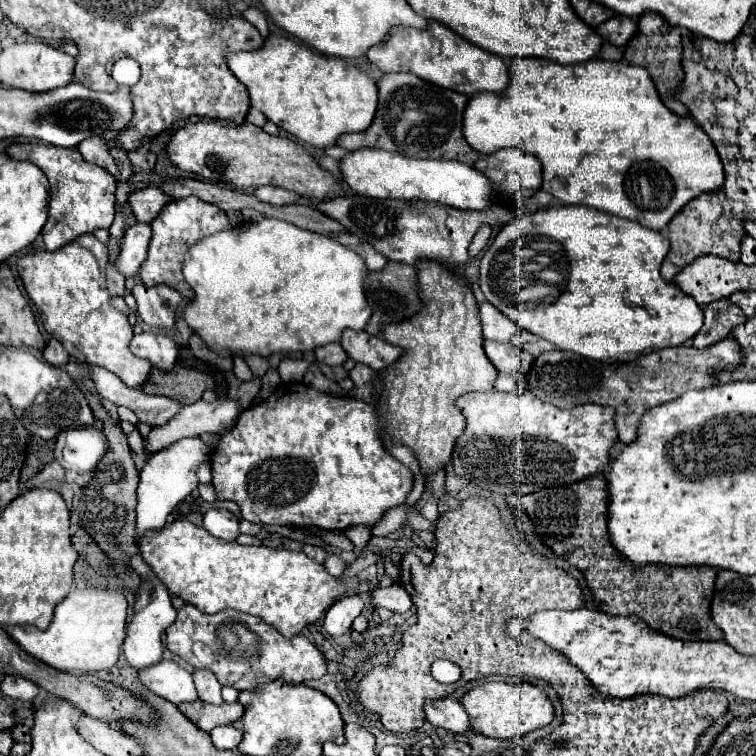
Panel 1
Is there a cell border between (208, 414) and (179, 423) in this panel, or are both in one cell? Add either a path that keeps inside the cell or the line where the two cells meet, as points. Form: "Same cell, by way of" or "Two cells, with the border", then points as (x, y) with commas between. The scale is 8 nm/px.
Same cell, by way of (194, 423)

